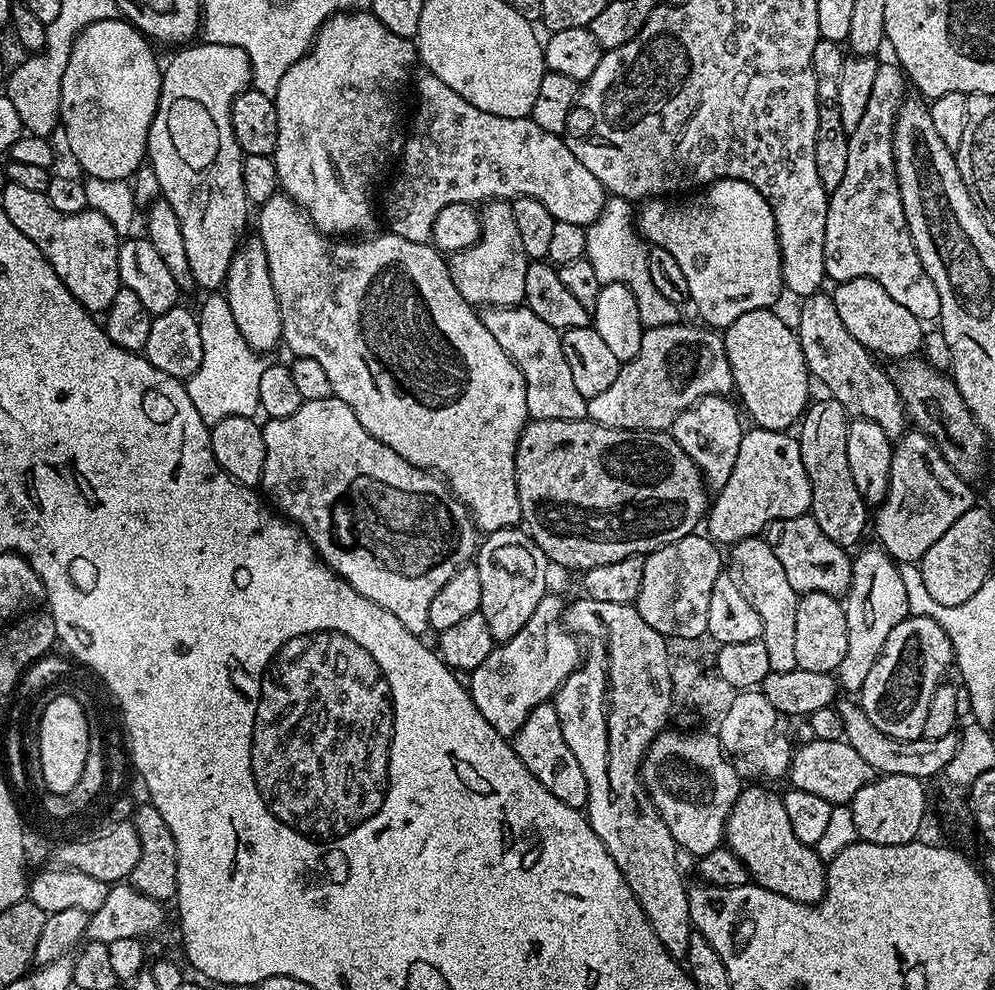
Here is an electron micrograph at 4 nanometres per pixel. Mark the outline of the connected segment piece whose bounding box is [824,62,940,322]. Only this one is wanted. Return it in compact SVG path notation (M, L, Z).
M895 62L878 63L878 75L874 77L874 87L870 90L870 102L858 126L848 133L848 149L846 150L846 175L838 182L836 189L828 198L826 214L826 250L824 251L824 275L829 281L839 282L850 278L870 278L899 302L906 306L910 314L914 314L922 322L935 321L940 315L938 289L930 282L930 274L922 266L922 258L918 258L918 250L914 250L914 242L910 238L910 230L906 226L906 214L902 210L902 194L898 190L896 163L894 162L894 122L896 115L906 99L904 93L906 77L899 64Z

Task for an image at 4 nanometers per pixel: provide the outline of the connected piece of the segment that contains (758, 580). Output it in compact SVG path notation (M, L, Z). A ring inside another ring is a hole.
M763 535L751 536L731 545L734 579L740 591L750 602L750 606L760 616L762 634L760 641L766 646L770 658L771 672L785 673L796 668L798 658L795 646L795 621L798 618L800 596L786 579L786 570L778 562L778 554L771 543L764 541Z

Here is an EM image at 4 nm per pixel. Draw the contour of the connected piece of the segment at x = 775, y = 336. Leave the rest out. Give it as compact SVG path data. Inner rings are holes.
M759 308L742 314L742 318L734 318L722 335L732 383L735 391L740 391L743 411L752 415L751 423L775 432L791 429L791 424L793 427L803 417L810 403L810 373L793 325L787 324L776 310Z

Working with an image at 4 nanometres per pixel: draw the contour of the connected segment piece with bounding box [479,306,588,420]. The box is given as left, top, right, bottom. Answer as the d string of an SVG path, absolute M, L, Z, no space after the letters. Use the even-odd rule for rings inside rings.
M484 306L479 309L480 320L494 334L498 346L510 354L510 358L522 370L526 382L526 410L532 420L582 420L588 415L588 401L578 394L574 386L574 377L570 374L570 365L566 363L566 354L562 350L561 333L554 327L542 322L534 310L527 306Z

